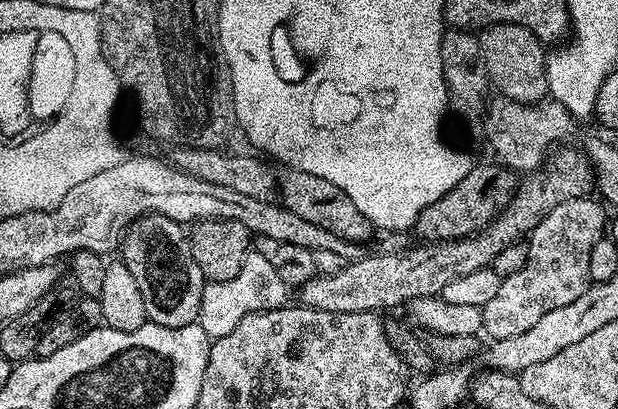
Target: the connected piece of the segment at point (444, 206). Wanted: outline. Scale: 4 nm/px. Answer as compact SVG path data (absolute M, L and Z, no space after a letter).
M499 162L491 163L477 163L470 174L466 174L466 178L454 186L454 190L442 194L438 202L430 202L430 206L418 214L414 232L421 236L421 241L461 240L463 236L475 236L512 201L513 191L518 184L517 173Z

